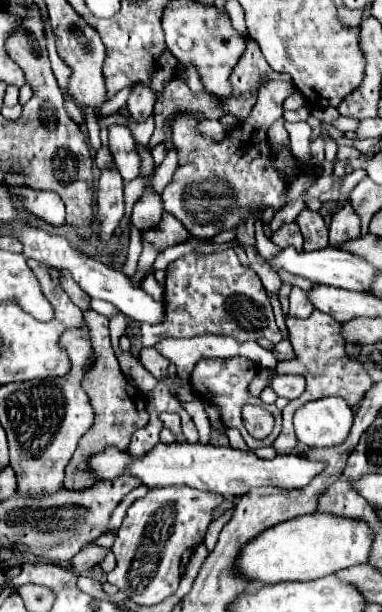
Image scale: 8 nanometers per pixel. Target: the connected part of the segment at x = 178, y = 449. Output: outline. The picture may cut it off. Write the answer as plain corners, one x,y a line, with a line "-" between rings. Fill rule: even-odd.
159,442
143,456
135,458
129,450
119,450
115,446
101,450
85,460
85,472
95,482
115,480
123,474
139,478
145,486
169,486
187,484
197,490
217,492
225,498
243,496
257,486
277,486
277,488
303,488
309,480
323,470
321,462
311,462
295,454
275,456
273,460
263,460
253,452
243,452
235,448
219,448
211,444
189,444
189,442

